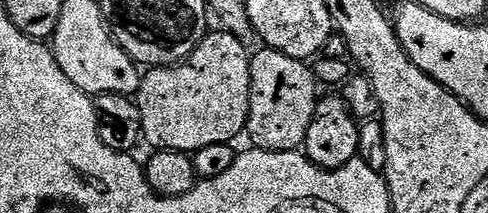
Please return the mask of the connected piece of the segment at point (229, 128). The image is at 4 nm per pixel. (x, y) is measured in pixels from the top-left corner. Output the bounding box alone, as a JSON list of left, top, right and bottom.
[137,30,251,154]

